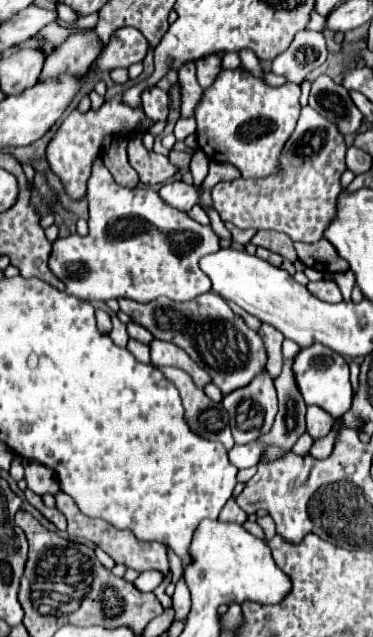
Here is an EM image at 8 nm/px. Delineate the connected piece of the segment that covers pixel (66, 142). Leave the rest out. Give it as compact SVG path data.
M122 96L112 98L110 102L104 102L102 108L98 112L88 110L86 114L80 114L78 110L74 110L64 122L62 128L56 132L56 136L52 138L52 142L48 144L46 156L50 162L50 168L60 176L66 192L72 198L82 198L86 194L86 180L90 178L90 170L94 160L100 156L100 146L104 136L132 136L132 130L136 128L136 124L144 124L146 128L150 128L150 120L146 120L144 112L140 108L130 108L126 104L120 102Z

